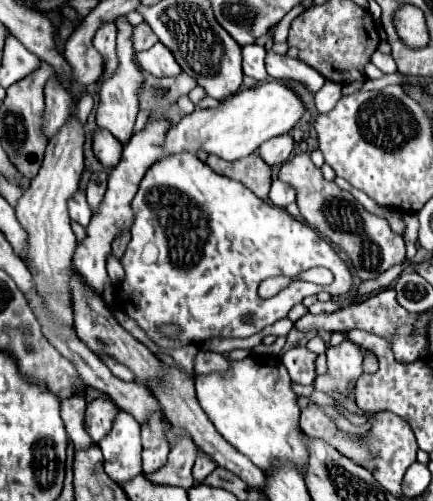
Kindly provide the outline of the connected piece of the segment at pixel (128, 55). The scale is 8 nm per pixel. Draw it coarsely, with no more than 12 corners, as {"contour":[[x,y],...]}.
{"contour":[[117,21],[119,71],[103,83],[97,125],[119,143],[133,135],[143,81],[131,31]]}

